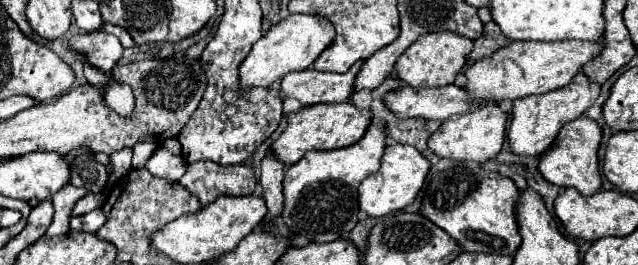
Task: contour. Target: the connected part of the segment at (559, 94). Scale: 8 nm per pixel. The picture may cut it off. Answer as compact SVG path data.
M579 72L577 78L573 78L571 84L551 90L541 96L529 96L513 102L513 114L511 114L511 126L509 126L509 144L511 150L519 156L541 156L549 150L553 140L557 140L557 132L565 122L571 122L585 114L585 110L597 100L599 86L591 84L591 80Z

